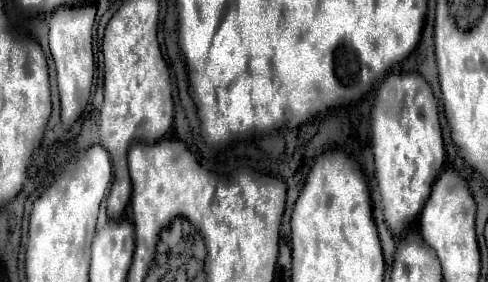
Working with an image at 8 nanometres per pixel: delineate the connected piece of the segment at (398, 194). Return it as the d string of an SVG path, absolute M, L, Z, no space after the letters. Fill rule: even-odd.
M418 73L388 75L376 97L372 111L374 131L374 167L382 195L384 221L394 237L400 237L418 221L426 205L432 183L444 167L444 143L438 119L438 105L430 85Z

